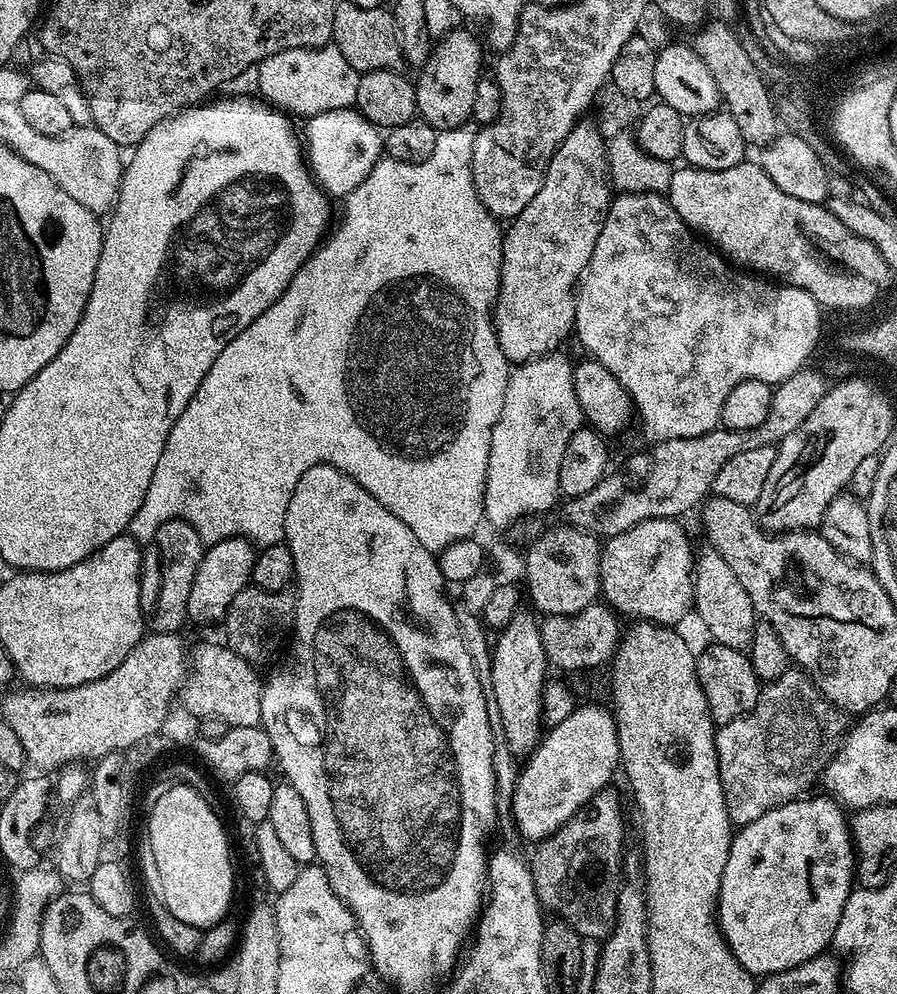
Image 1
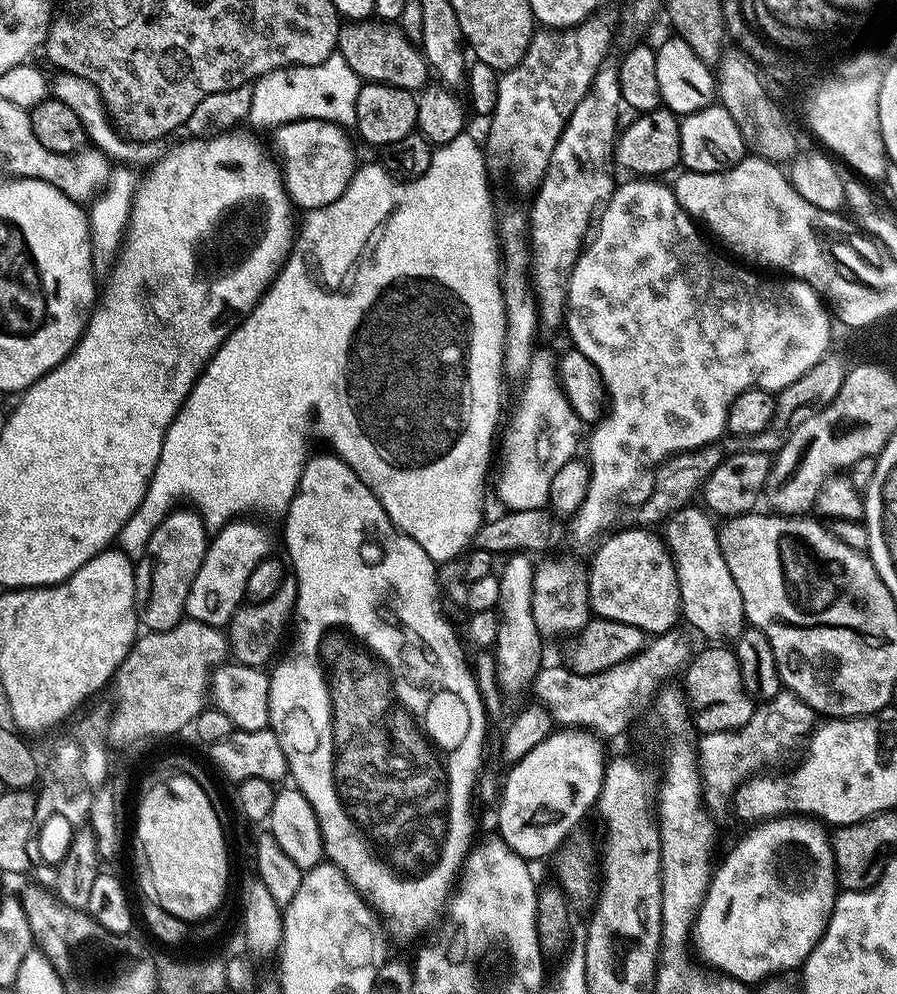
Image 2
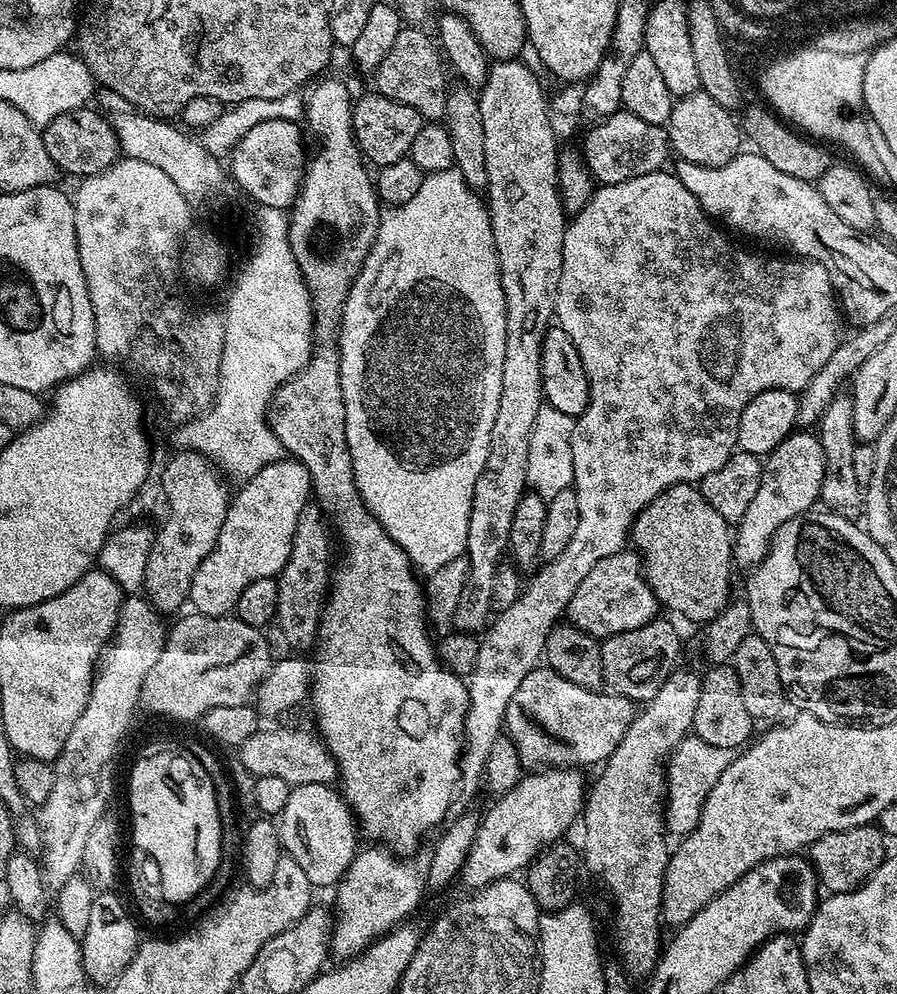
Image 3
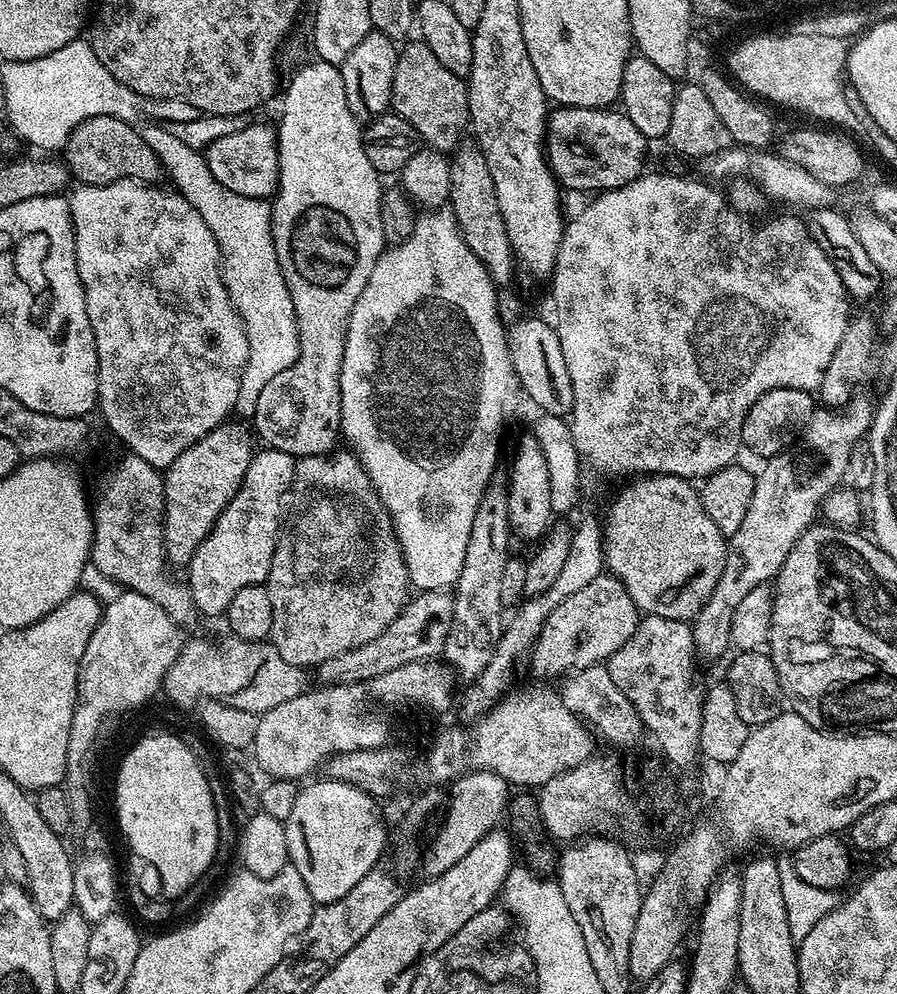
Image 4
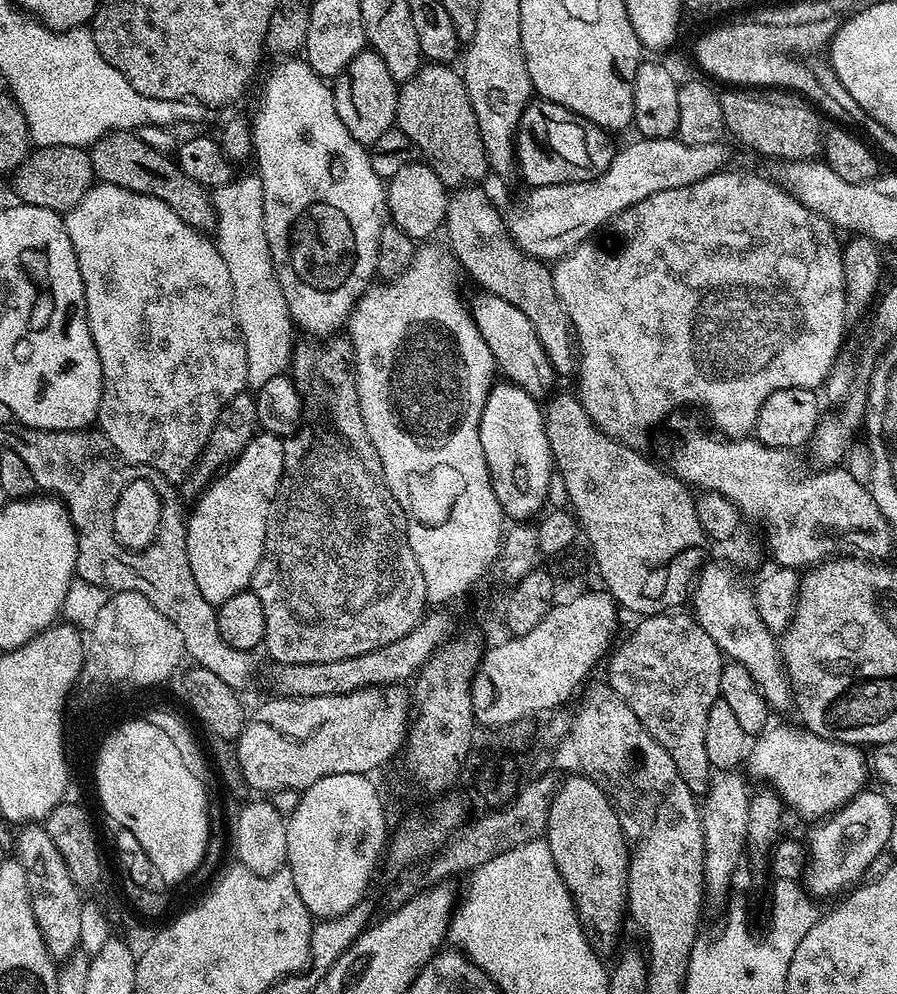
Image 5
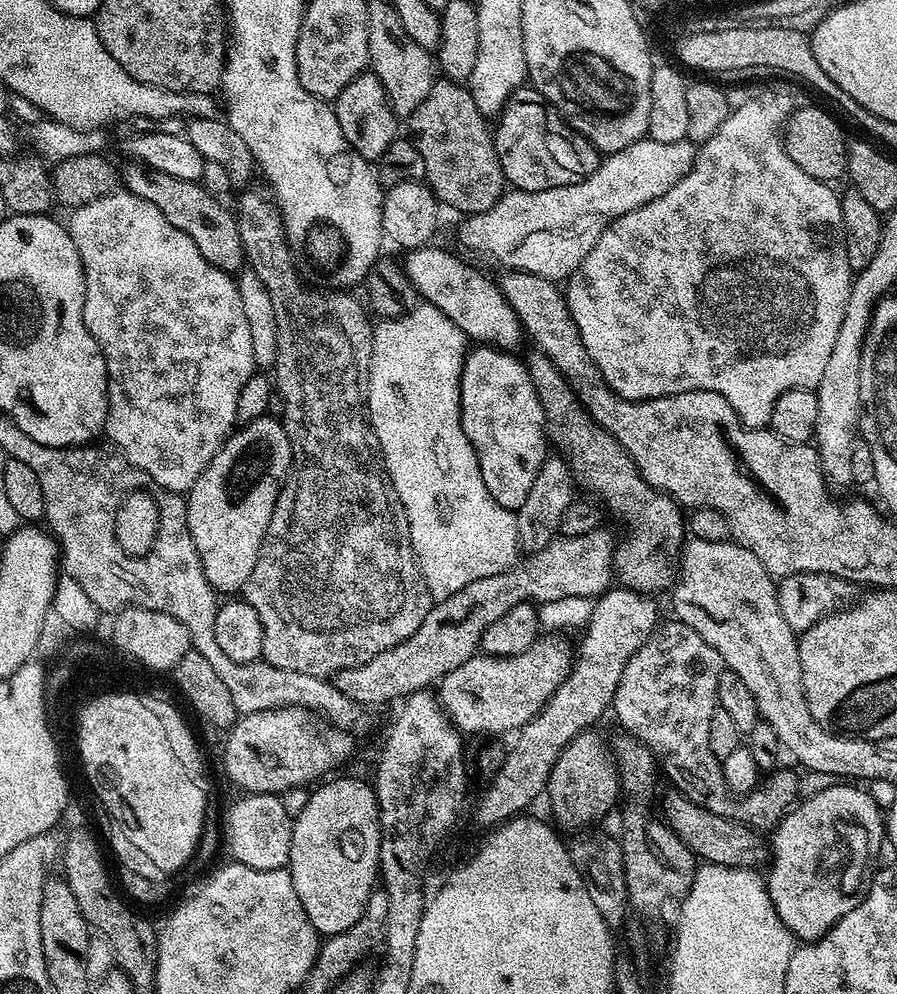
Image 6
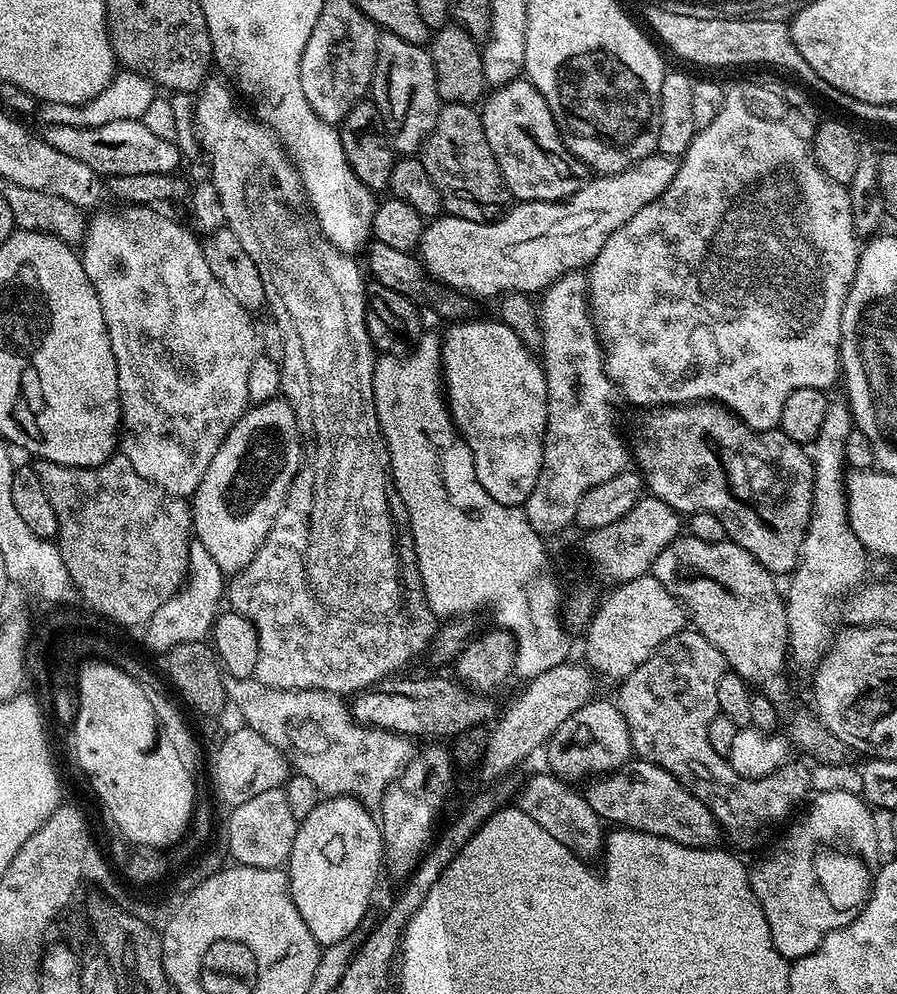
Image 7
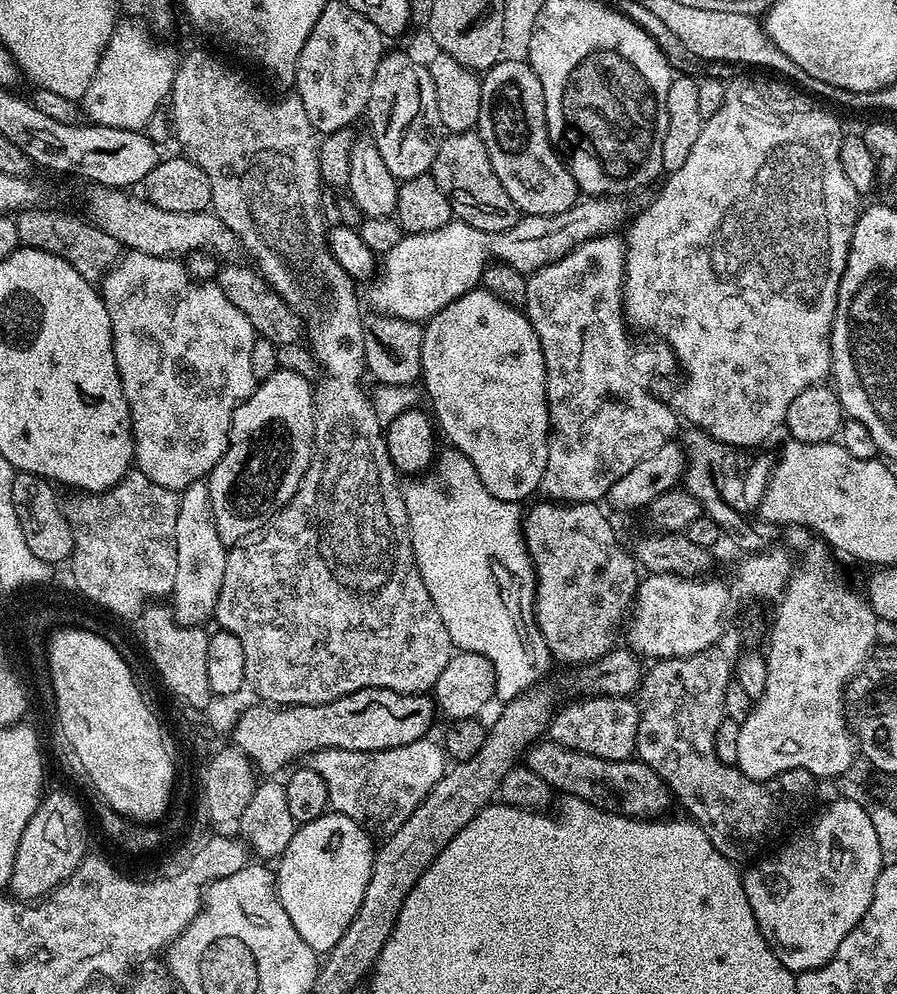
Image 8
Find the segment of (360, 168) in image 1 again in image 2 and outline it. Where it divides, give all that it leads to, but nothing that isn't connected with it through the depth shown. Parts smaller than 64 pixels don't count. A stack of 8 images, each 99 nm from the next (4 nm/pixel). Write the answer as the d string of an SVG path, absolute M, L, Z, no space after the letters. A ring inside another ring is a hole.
M300 119L281 124L273 129L272 136L276 152L282 160L283 187L295 207L303 211L325 208L344 196L356 169L345 129L322 119Z

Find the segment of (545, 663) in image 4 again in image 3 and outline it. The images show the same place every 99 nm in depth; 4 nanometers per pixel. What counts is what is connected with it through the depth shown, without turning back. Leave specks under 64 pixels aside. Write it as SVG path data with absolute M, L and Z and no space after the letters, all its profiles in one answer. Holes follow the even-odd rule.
M625 550L610 554L610 558L602 558L602 562L586 574L582 586L578 586L574 598L570 598L566 620L574 628L583 628L593 638L603 638L646 626L657 619L656 608L658 601L644 575L640 556L635 551Z

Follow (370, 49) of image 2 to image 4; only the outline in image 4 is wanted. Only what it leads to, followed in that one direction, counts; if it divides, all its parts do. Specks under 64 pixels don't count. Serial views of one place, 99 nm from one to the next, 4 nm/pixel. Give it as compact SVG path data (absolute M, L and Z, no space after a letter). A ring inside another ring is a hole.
M413 40L413 44L405 43L399 49L394 70L391 111L410 122L417 137L427 147L451 154L462 143L462 137L470 128L468 86L461 77L450 74L450 70L446 70L438 58L434 58L434 50L430 50L430 46L426 46L423 40Z

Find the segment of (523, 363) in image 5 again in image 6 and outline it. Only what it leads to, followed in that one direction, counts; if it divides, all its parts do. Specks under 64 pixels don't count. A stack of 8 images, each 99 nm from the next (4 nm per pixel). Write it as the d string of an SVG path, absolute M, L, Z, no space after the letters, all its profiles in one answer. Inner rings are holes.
M425 246L411 249L403 257L402 267L412 283L417 297L425 304L433 304L458 330L462 330L469 341L480 346L491 346L501 350L516 350L526 333L520 327L518 314L500 293L499 283L487 280L476 268L471 268L444 248Z

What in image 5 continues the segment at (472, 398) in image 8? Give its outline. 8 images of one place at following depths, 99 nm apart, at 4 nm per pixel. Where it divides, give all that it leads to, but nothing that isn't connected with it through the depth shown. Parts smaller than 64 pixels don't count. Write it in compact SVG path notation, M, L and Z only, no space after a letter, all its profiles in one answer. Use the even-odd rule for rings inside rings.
M493 383L486 406L482 406L478 438L482 442L482 454L486 454L494 498L498 498L505 517L512 522L528 522L533 519L531 516L539 517L548 504L548 487L554 475L541 405L517 384Z

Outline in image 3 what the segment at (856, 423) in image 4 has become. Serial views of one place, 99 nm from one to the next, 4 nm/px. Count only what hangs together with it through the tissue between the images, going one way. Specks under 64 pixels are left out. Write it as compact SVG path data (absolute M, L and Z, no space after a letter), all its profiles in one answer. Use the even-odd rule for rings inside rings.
M808 430L793 431L768 454L763 465L758 494L754 494L754 502L750 502L746 514L742 514L740 523L734 528L732 558L737 569L751 570L761 564L778 526L805 515L820 500L825 458L820 439L815 433ZM672 670L663 677L659 691L651 700L647 701L637 711L636 717L632 720L632 724L626 730L626 734L622 738L622 742L618 742L618 746L614 750L614 754L610 754L599 769L600 777L596 781L591 781L590 791L587 793L584 801L584 810L582 813L582 824L584 820L584 852L582 848L582 864L585 869L588 868L604 883L606 891L612 895L612 904L616 907L616 917L612 920L612 936L616 939L616 952L620 956L624 956L627 971L633 977L644 976L651 977L652 971L655 970L657 962L660 960L662 951L662 939L660 940L660 924L662 925L662 907L664 905L664 875L668 869L668 857L670 855L670 844L668 848L669 837L666 835L666 765L669 756L673 750L684 741L685 736L692 732L692 723L694 722L694 710L698 710L698 694L700 693L701 673L696 672L676 672Z

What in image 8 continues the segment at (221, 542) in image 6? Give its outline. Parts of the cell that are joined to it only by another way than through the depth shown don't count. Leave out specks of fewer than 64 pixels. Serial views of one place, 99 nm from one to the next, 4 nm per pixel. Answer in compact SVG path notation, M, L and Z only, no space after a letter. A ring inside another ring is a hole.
M284 371L259 381L252 395L236 407L228 449L206 477L214 522L225 546L247 541L281 512L312 461L312 439L316 436L314 388L306 377Z

